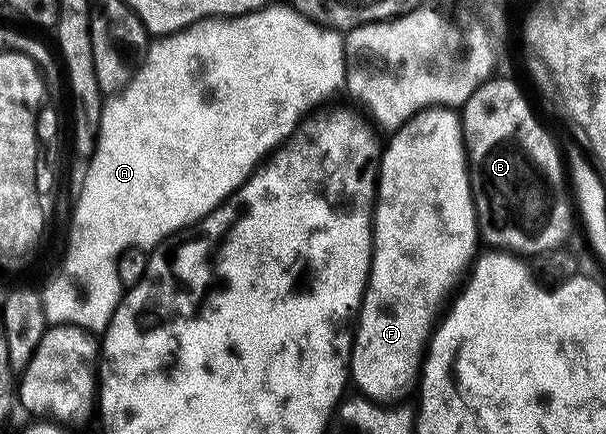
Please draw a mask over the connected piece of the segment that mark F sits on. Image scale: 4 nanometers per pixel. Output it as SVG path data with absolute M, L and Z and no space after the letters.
M432 106L418 111L392 135L395 136L388 143L386 140L379 161L371 275L367 278L367 292L363 295L363 305L353 327L349 368L354 386L356 383L366 398L380 405L402 400L399 398L414 383L416 386L425 362L426 343L432 342L437 320L449 296L468 274L477 255L475 242L478 244L481 239L471 196L471 173L467 169L467 148L463 145L460 116L454 110Z

